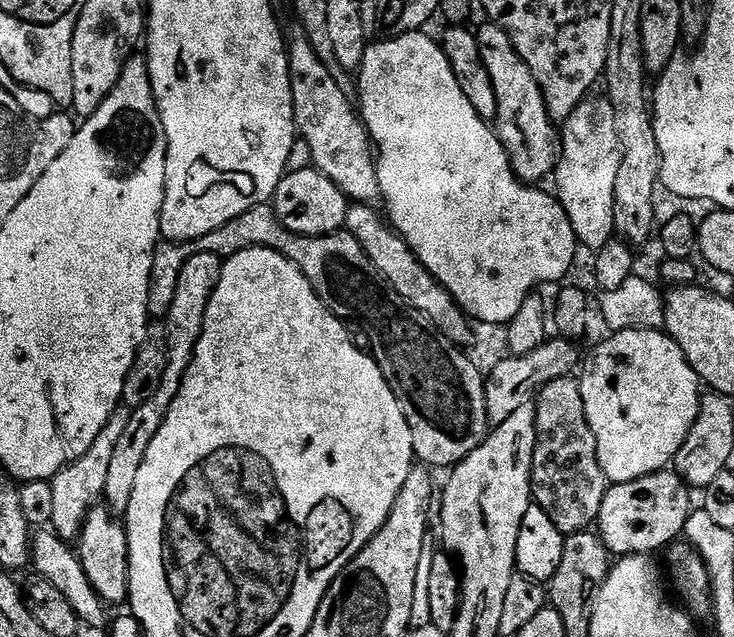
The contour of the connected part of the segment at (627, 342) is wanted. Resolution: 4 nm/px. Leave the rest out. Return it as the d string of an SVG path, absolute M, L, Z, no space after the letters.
M639 328L638 330L613 332L605 335L605 337L605 340L593 350L592 357L588 360L588 365L586 365L587 360L583 365L582 371L584 370L584 376L581 375L579 377L580 389L582 390L582 406L586 406L588 425L590 426L590 430L594 430L594 438L598 446L598 462L602 466L606 478L612 484L625 484L626 482L637 480L643 476L652 476L655 472L663 472L675 461L682 442L686 442L686 438L690 434L690 426L694 426L694 422L700 413L702 381L700 375L692 369L690 362L686 358L686 354L682 354L678 342L672 339L667 331L654 328Z

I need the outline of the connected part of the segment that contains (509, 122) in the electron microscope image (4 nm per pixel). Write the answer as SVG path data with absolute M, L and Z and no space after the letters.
M484 22L481 28L475 29L475 34L486 74L490 74L490 82L494 82L494 98L498 98L494 131L506 150L516 177L524 184L539 185L544 182L540 180L554 172L558 164L562 140L556 137L557 125L547 112L543 92L534 75L530 74L530 66L526 66L518 50L514 50L514 42L510 42L508 32L497 24Z

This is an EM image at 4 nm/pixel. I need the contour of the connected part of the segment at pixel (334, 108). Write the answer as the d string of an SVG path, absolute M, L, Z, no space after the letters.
M293 27L288 46L288 69L294 102L296 131L302 144L312 155L311 167L320 171L345 193L349 201L375 205L381 199L380 183L376 173L374 145L368 127L354 107L353 101L334 82L334 74L326 70L314 47L304 36L301 27Z

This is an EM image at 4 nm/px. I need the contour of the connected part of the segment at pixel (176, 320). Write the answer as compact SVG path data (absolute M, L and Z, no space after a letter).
M196 252L181 264L184 265L181 266L180 273L176 276L176 289L170 293L170 310L163 321L168 335L168 361L166 370L162 374L162 382L158 382L158 390L154 390L154 394L150 394L150 398L146 398L146 402L142 402L129 411L126 426L123 428L118 442L114 442L114 462L110 462L110 466L106 470L106 486L102 500L116 514L127 513L130 498L134 498L138 470L142 470L146 450L150 450L150 442L154 442L154 434L158 434L158 430L178 394L180 383L184 380L194 350L198 346L198 338L202 334L206 306L210 306L210 298L218 286L222 260L213 252Z

